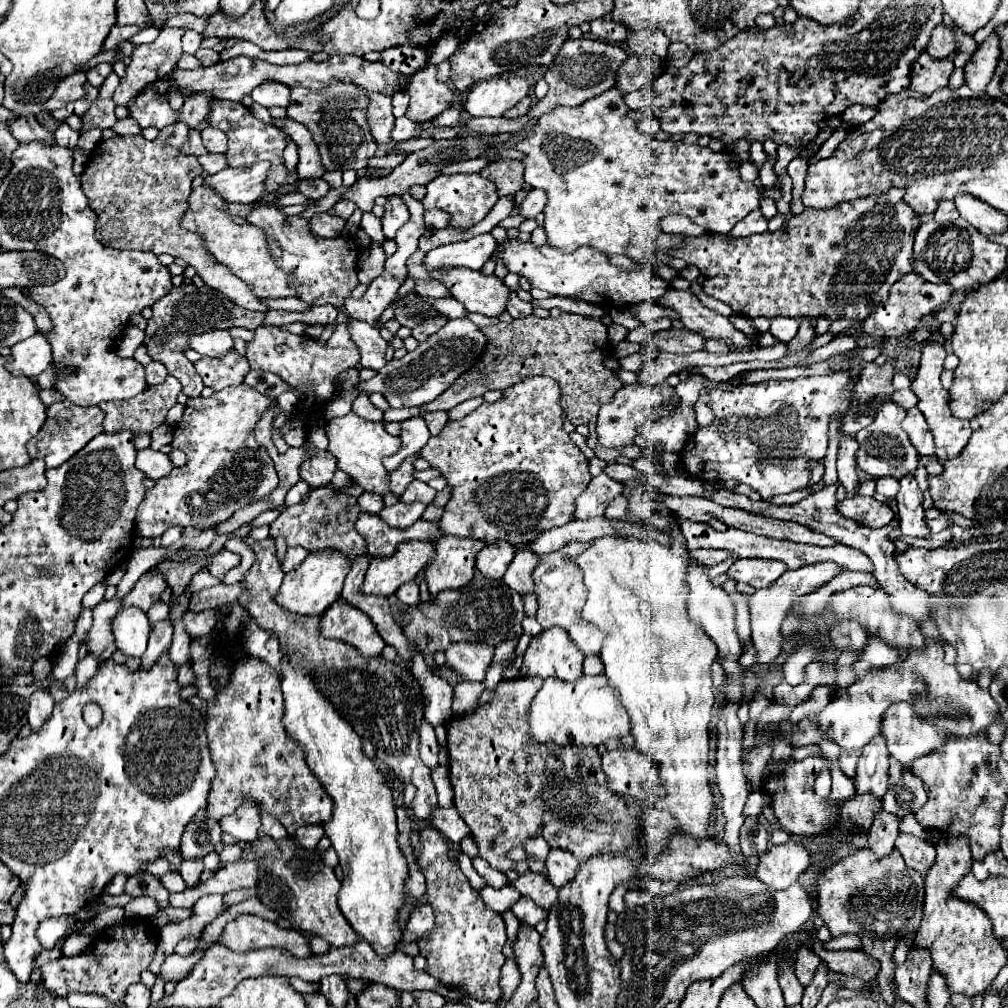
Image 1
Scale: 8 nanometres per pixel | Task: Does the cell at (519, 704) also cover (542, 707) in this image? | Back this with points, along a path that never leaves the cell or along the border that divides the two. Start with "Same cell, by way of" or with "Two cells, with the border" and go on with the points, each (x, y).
Two cells, with the border (544, 680), (543, 686), (532, 700), (532, 705), (528, 712), (528, 726), (532, 733), (532, 738), (535, 738), (536, 742), (547, 746), (556, 745)

